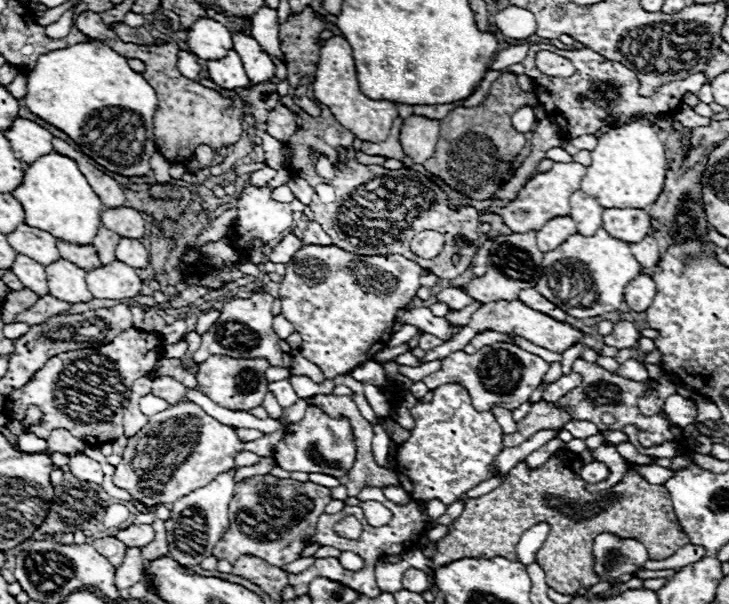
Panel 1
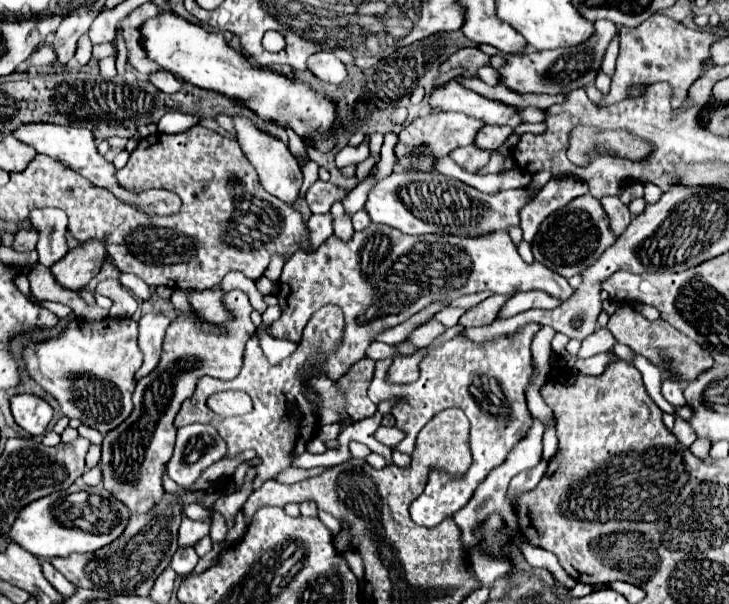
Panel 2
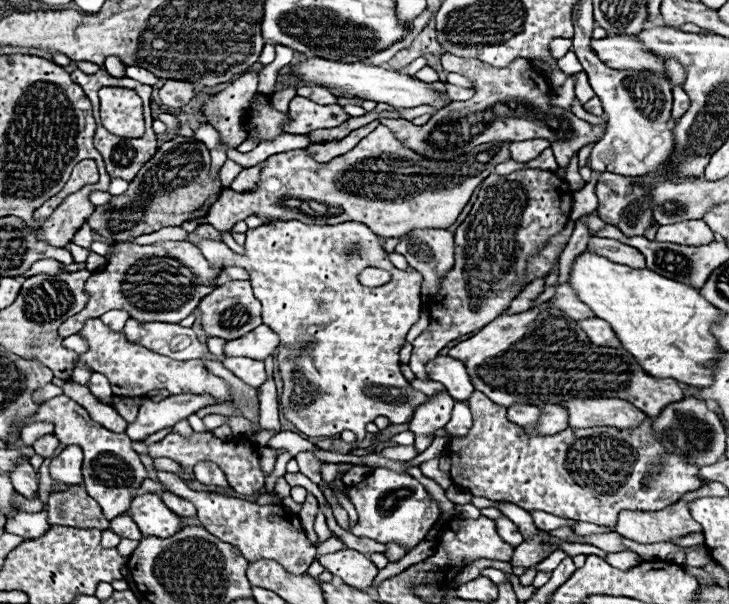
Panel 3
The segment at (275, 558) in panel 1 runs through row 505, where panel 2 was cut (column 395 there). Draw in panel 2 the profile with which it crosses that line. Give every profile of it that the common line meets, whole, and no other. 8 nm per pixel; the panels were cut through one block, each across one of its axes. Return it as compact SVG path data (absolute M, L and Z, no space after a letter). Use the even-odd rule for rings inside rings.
M370 224L366 230L354 232L354 238L348 244L330 236L312 256L298 252L284 264L278 292L284 312L266 328L266 334L300 342L302 330L316 310L326 304L340 306L346 320L346 336L340 350L318 364L318 368L300 370L304 378L320 370L338 380L366 356L368 346L376 342L378 334L406 322L426 304L476 292L512 294L518 290L542 290L560 302L570 300L574 294L574 288L564 276L558 276L558 272L540 262L524 262L508 232L492 232L490 236L480 238L446 234L408 236L384 224Z

